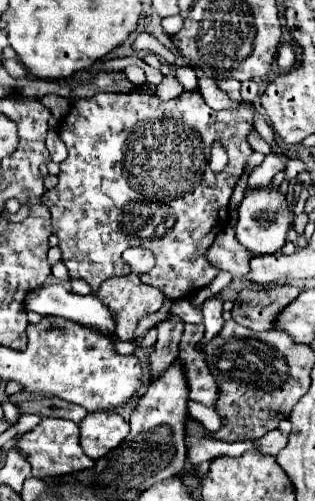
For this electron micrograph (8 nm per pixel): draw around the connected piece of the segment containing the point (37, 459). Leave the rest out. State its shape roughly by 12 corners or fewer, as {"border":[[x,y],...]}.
{"border":[[42,418],[20,436],[32,476],[94,466],[72,420]]}

